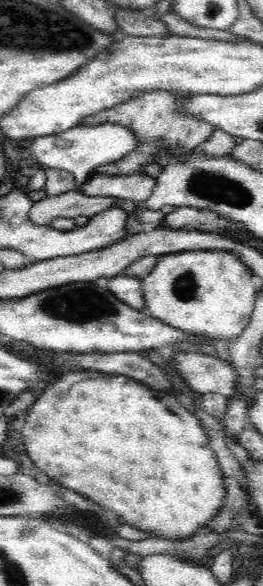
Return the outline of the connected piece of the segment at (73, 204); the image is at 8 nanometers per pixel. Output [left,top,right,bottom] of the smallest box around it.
[29,188,117,226]

